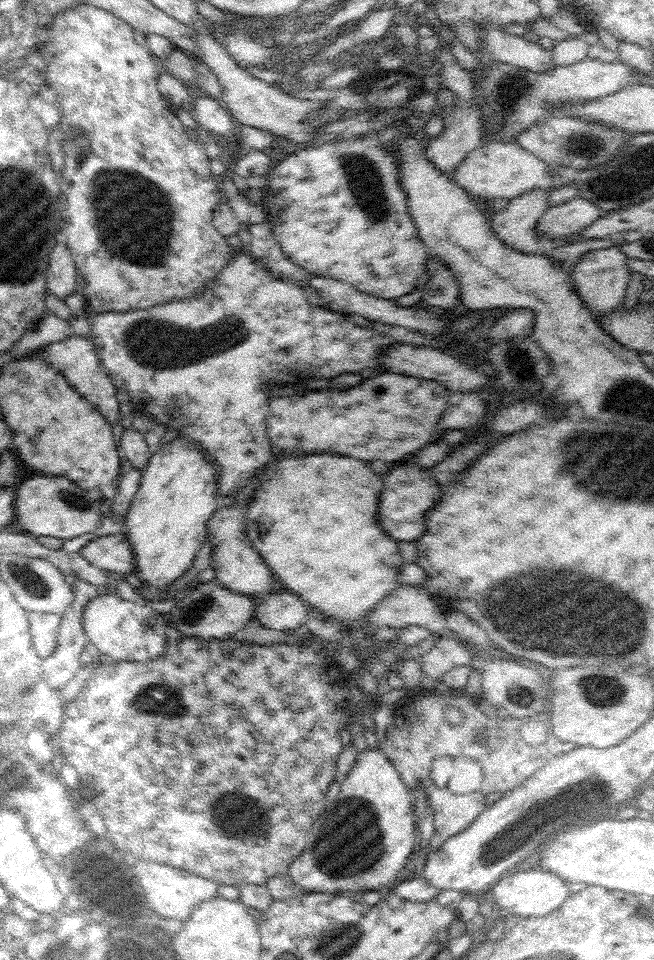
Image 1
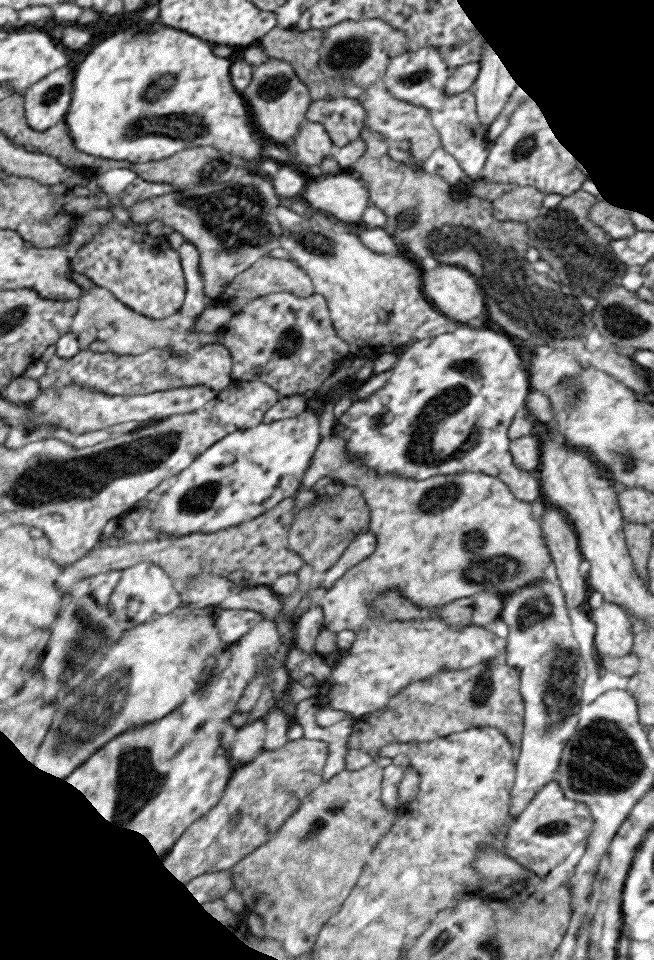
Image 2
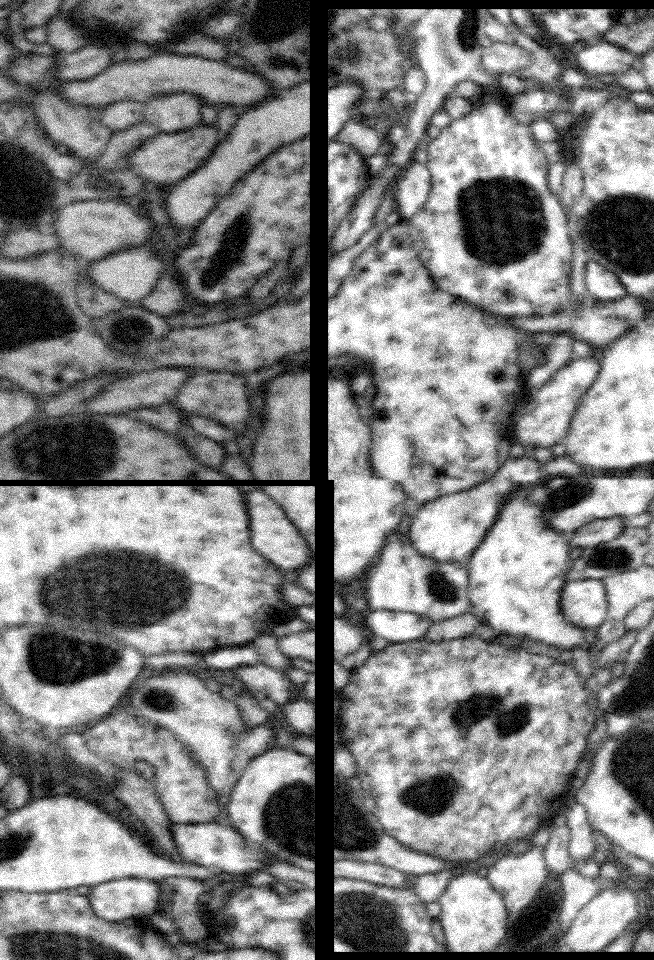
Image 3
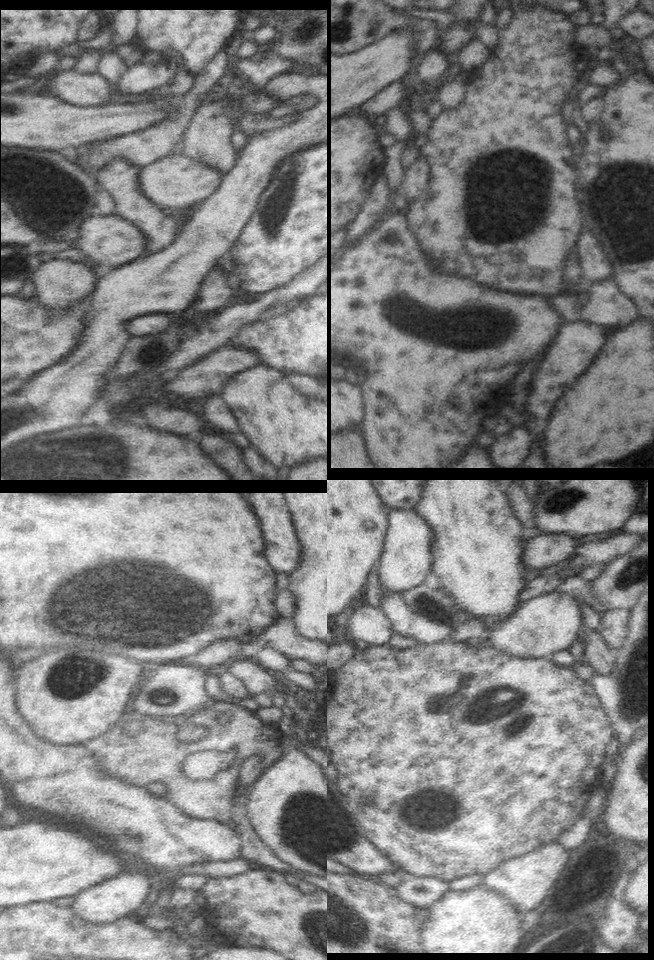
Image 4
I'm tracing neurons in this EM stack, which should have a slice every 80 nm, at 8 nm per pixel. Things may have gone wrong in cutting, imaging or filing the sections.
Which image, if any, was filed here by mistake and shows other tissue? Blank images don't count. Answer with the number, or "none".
2

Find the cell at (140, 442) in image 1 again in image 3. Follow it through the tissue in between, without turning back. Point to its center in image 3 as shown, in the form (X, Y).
(437, 529)

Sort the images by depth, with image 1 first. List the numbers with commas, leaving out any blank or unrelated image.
1, 4, 3

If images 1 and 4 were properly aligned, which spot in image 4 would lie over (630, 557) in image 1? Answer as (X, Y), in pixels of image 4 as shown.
(57, 546)

